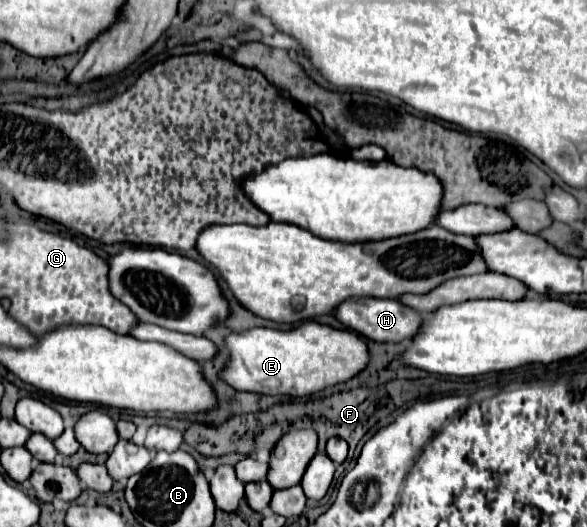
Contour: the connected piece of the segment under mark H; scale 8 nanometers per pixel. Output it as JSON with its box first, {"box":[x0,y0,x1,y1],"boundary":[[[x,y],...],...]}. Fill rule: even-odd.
{"box":[336,298,422,342],"boundary":[[[350,298],[336,308],[336,318],[358,332],[360,336],[376,342],[404,342],[418,334],[418,326],[422,326],[422,316],[408,306],[402,306],[398,300],[380,300],[380,298]]]}

